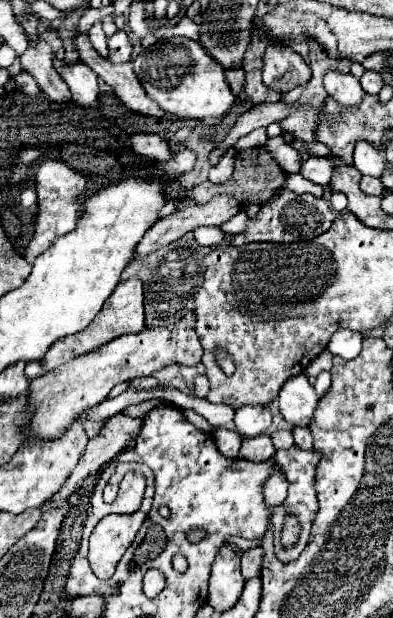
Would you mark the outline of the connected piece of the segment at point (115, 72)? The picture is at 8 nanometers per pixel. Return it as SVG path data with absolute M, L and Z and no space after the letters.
M74 34L72 42L76 46L76 50L80 52L80 62L84 62L86 66L90 66L106 84L112 86L114 94L124 102L124 106L128 106L132 112L138 114L146 114L146 116L156 116L156 118L174 118L164 114L158 104L152 104L152 100L148 100L142 84L138 82L134 70L132 70L132 62L124 62L124 64L112 64L108 58L102 58L90 44L86 34Z

